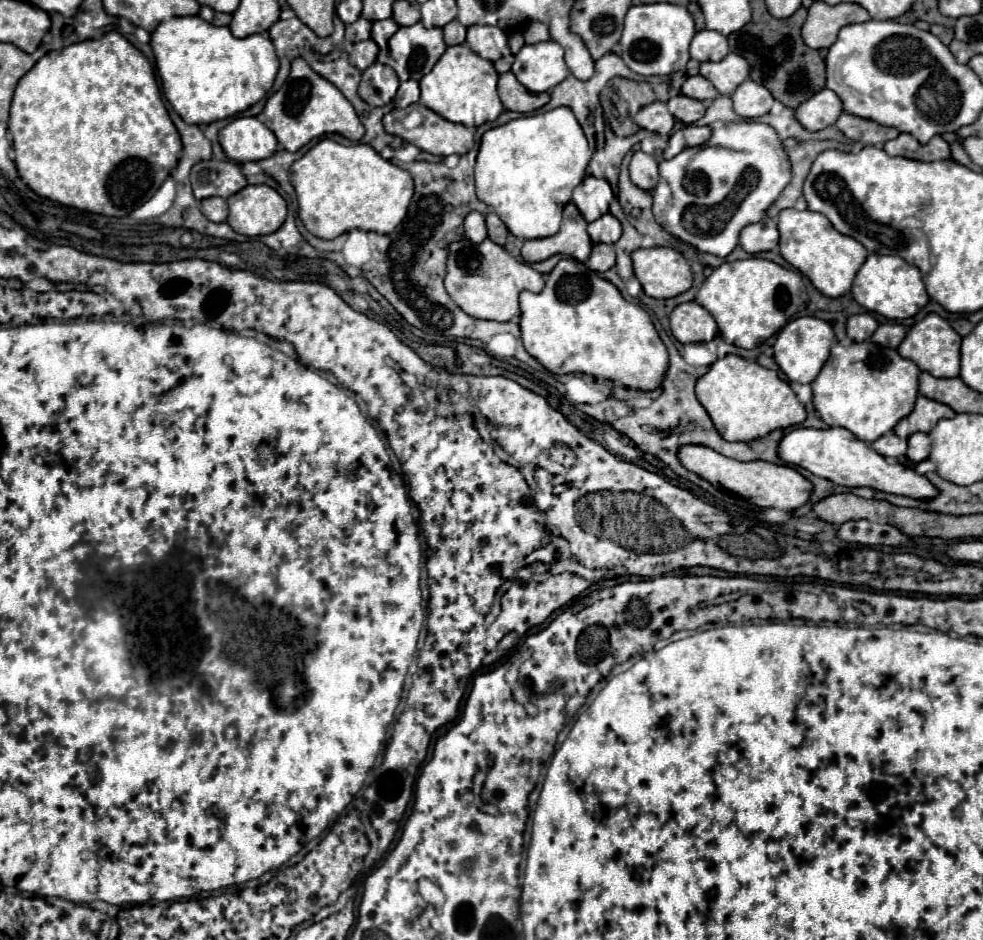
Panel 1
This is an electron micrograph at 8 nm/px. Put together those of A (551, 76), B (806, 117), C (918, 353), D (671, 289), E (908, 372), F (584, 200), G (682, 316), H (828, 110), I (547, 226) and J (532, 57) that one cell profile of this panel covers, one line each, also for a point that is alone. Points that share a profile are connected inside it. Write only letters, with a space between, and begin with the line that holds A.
A J
B H
C
D
E
F
G
I

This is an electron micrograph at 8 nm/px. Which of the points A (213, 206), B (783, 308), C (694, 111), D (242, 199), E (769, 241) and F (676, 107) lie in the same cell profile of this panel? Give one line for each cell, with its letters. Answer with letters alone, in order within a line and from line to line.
A
B
C F
D
E

